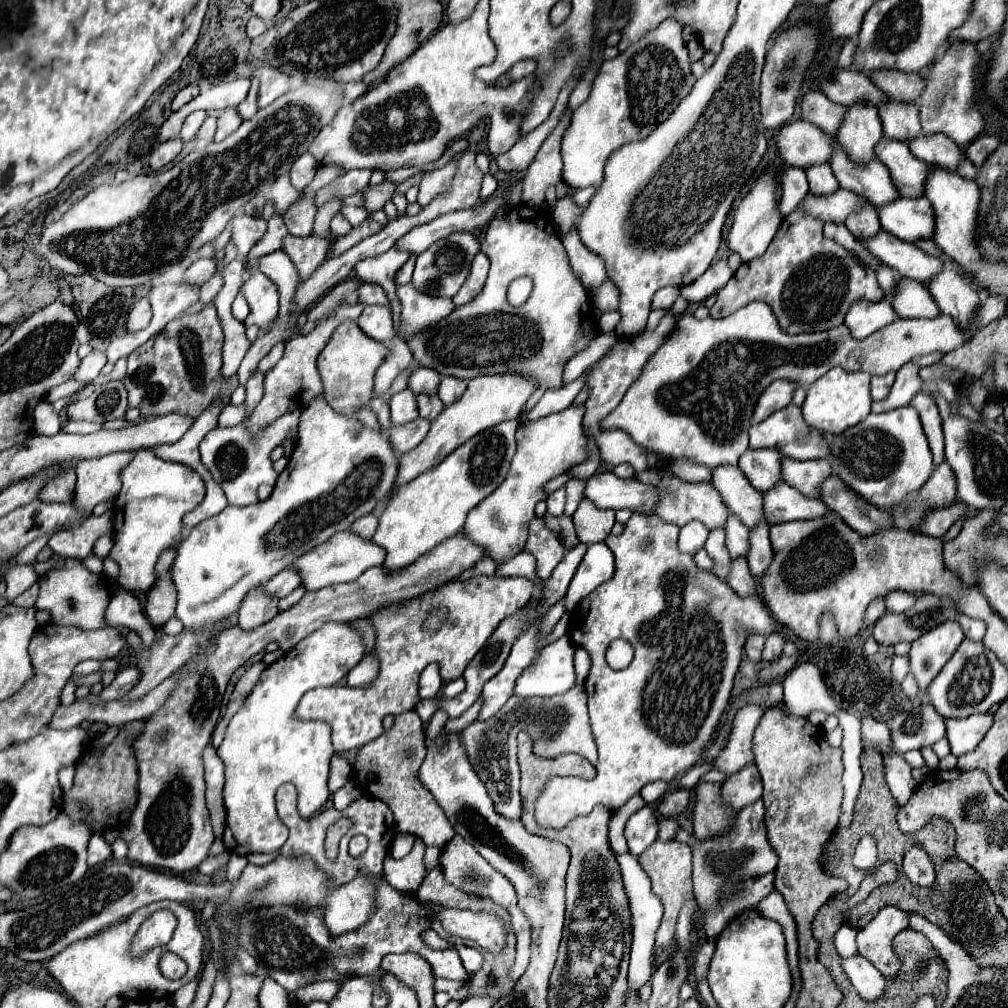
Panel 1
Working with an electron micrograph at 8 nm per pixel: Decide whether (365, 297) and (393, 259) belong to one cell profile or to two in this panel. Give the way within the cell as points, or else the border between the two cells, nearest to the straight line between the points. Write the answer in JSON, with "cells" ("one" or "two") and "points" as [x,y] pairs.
{"cells":"two","points":[[360,282],[371,282],[372,284],[378,284],[379,287],[382,287],[383,291],[385,292],[387,303],[389,304],[389,306]]}

